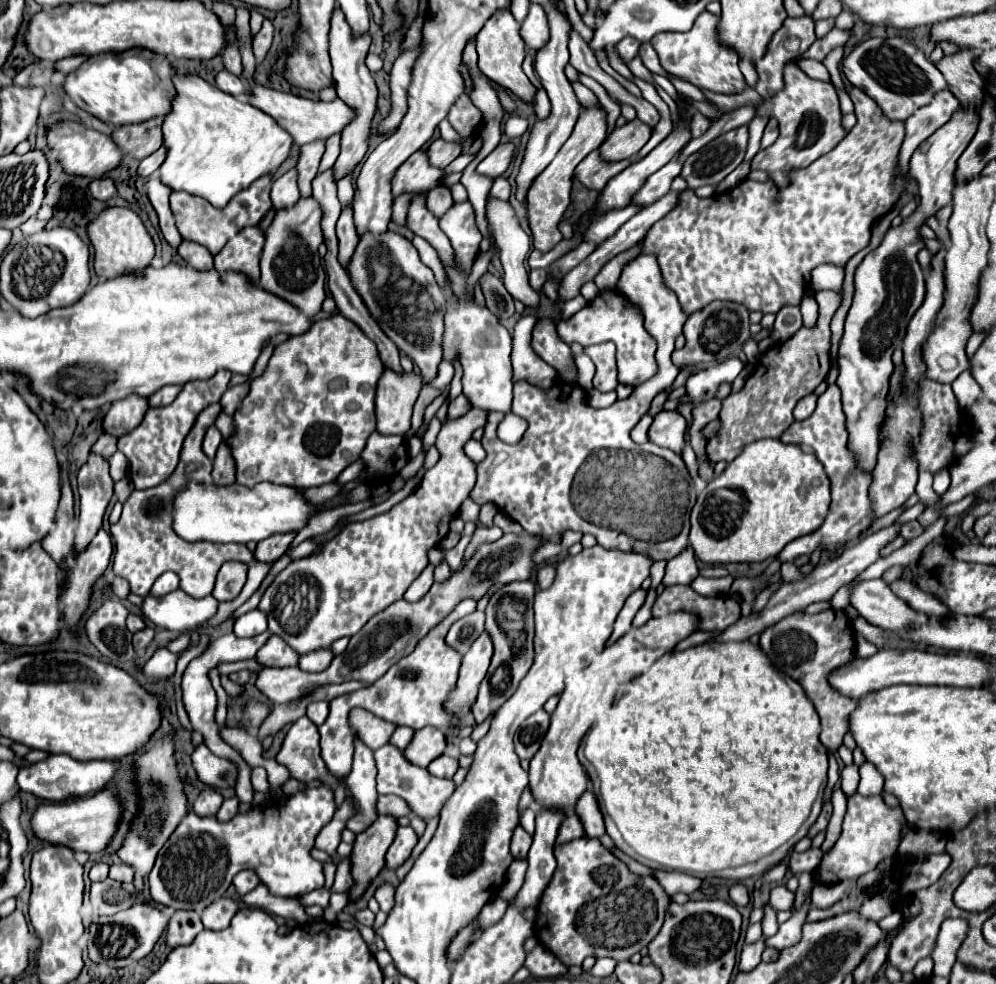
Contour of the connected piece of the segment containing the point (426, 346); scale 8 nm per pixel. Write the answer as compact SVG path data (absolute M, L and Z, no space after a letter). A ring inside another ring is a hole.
M388 231L378 237L366 233L356 247L348 273L380 329L418 365L426 383L434 381L442 361L446 299L432 269L420 261L414 245L398 233Z

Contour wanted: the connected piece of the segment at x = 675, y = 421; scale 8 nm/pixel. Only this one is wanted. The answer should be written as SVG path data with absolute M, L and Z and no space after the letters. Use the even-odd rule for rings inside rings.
M662 411L654 417L654 423L648 431L650 441L658 447L672 449L674 453L682 453L684 449L684 437L686 437L688 421L678 411Z

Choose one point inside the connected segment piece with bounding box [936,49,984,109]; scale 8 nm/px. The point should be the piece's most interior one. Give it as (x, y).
(965, 82)

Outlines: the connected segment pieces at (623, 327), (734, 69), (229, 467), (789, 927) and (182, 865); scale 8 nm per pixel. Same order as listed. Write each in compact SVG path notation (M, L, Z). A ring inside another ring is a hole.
M600 291L584 309L580 309L572 319L558 321L558 335L566 341L566 335L570 335L570 341L580 343L582 347L596 345L602 341L612 341L616 345L616 361L618 361L618 381L622 385L636 387L650 379L656 371L656 341L650 333L644 329L644 317L632 301L626 297L620 297L620 291Z
M708 11L700 13L696 19L696 25L686 31L686 33L658 33L652 37L652 47L658 53L660 65L672 73L678 75L686 81L690 81L696 87L704 87L710 91L722 94L740 93L746 88L744 77L738 67L738 55L722 47L716 41L716 25L718 25L718 15L712 15Z
M222 441L222 445L218 447L218 453L214 459L212 481L216 485L232 485L236 481L236 461L232 461L232 453L226 441Z
M810 889L806 891L806 901L804 901L804 905L802 905L800 909L796 909L796 911L792 913L792 917L778 927L778 933L776 933L774 937L770 937L766 945L768 945L768 947L776 947L776 949L780 949L780 951L786 949L786 947L796 945L796 943L800 941L800 929L802 929L802 925L806 923L808 911L810 911Z
M328 787L302 789L284 803L272 801L268 809L252 807L226 823L218 821L216 815L200 817L190 811L160 849L148 875L152 899L172 909L202 913L202 909L226 893L234 875L244 869L256 871L272 895L302 897L320 889L324 885L322 863L312 859L310 851L316 833L332 819L334 811L334 791Z

